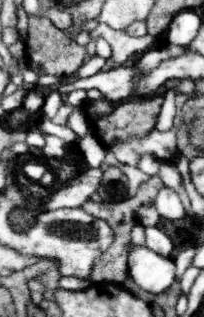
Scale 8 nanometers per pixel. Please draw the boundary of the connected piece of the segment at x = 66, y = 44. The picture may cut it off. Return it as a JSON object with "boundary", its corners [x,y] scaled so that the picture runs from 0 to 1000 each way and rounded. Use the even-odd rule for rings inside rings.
{"boundary":[[[137,50],[127,177],[157,170],[147,196],[196,208],[206,233],[343,240],[402,208],[422,170],[422,151],[363,126],[373,101],[304,101],[216,50]]]}

